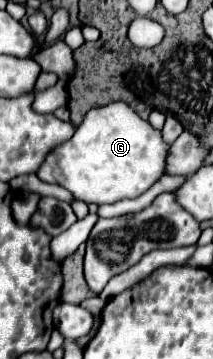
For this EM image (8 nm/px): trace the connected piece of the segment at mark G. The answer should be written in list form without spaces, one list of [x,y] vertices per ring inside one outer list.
[[[115,102],[87,112],[81,126],[75,130],[73,138],[67,144],[63,144],[63,148],[55,148],[55,152],[47,156],[37,176],[43,182],[67,188],[75,198],[87,204],[113,204],[117,200],[137,198],[143,192],[147,192],[167,172],[167,156],[169,156],[169,144],[163,140],[161,130],[153,128],[147,120],[139,118],[127,104]]]

